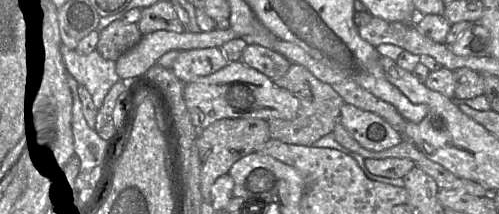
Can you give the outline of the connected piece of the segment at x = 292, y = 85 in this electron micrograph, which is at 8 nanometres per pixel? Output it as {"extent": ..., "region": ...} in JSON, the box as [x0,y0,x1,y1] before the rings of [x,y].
{"extent":[269,64,344,146],"region":[[[291,64],[283,76],[271,80],[276,86],[287,89],[298,99],[299,109],[293,119],[269,119],[270,138],[289,144],[312,146],[315,141],[333,131],[339,122],[340,108],[344,101],[330,85],[318,80],[299,64]]]}

